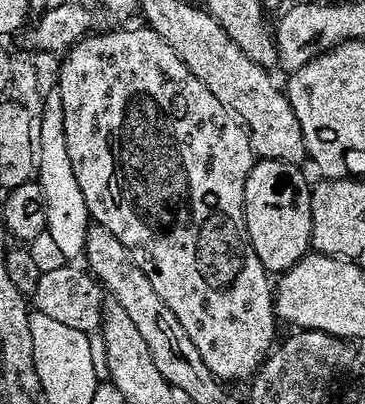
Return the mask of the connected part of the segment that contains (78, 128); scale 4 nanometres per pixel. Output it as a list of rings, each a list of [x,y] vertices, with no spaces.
[[[117,31],[114,35],[86,37],[64,56],[60,64],[59,94],[61,96],[61,117],[65,121],[67,153],[71,155],[71,165],[79,181],[79,189],[87,201],[92,222],[106,227],[131,253],[133,264],[151,281],[151,289],[159,293],[163,305],[175,313],[179,325],[187,333],[191,345],[203,357],[207,369],[216,379],[229,383],[252,380],[274,350],[273,338],[277,335],[279,320],[275,314],[275,291],[269,282],[271,276],[259,261],[247,242],[245,222],[245,190],[247,177],[253,172],[255,156],[249,136],[244,127],[229,112],[211,97],[208,89],[177,60],[177,54],[166,47],[163,40],[153,31]]]

